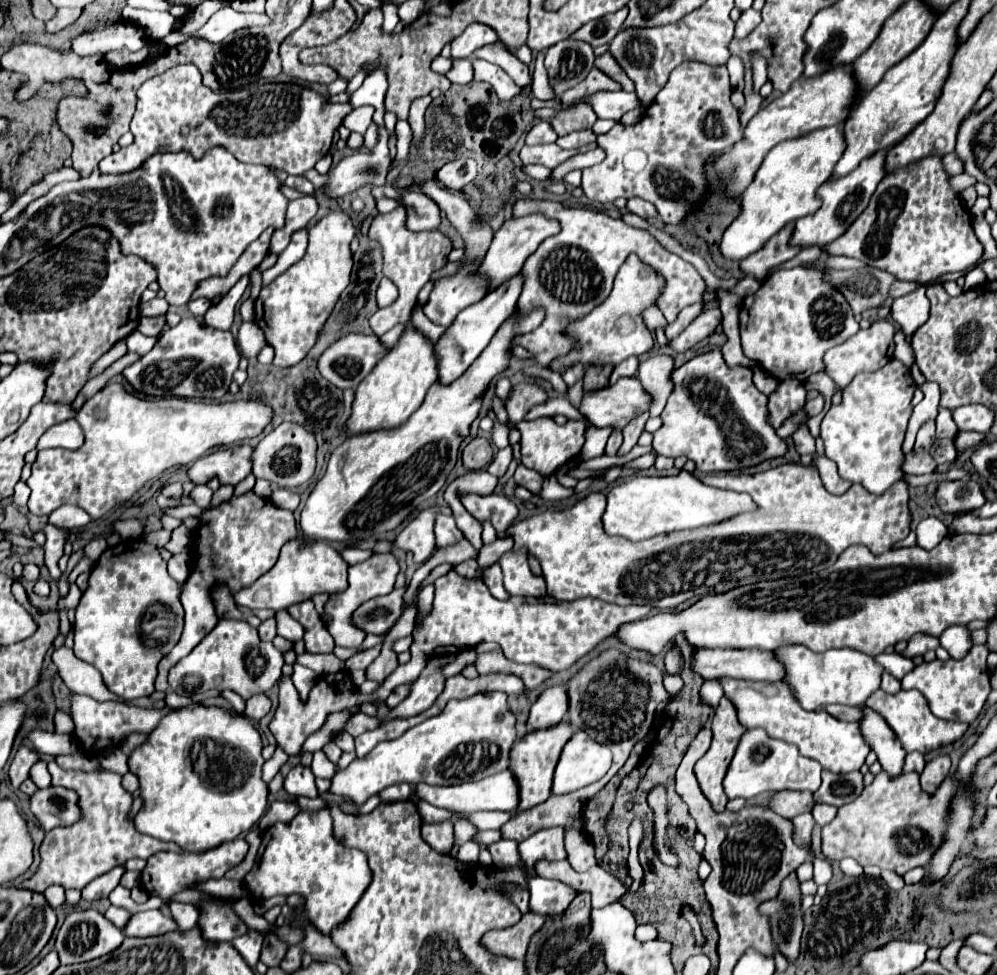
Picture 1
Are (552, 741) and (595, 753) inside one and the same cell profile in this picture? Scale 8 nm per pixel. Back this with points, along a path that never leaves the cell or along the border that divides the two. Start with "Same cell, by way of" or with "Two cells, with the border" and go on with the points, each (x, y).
Two cells, with the border (552, 795), (554, 771), (556, 770), (561, 752), (565, 744), (576, 734), (576, 731)

